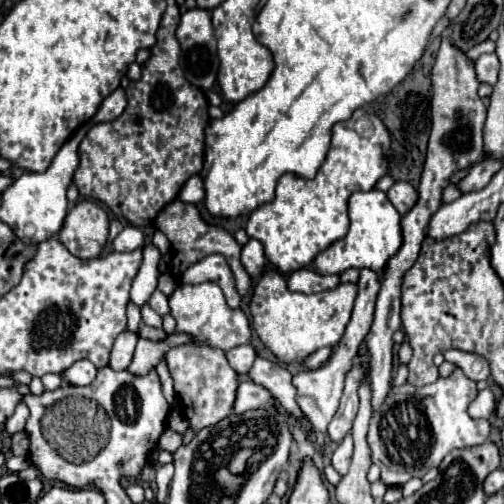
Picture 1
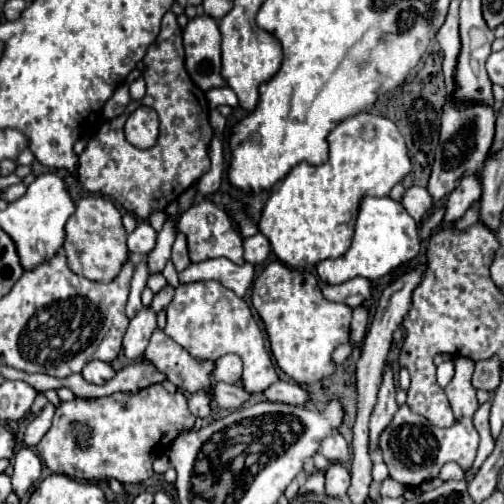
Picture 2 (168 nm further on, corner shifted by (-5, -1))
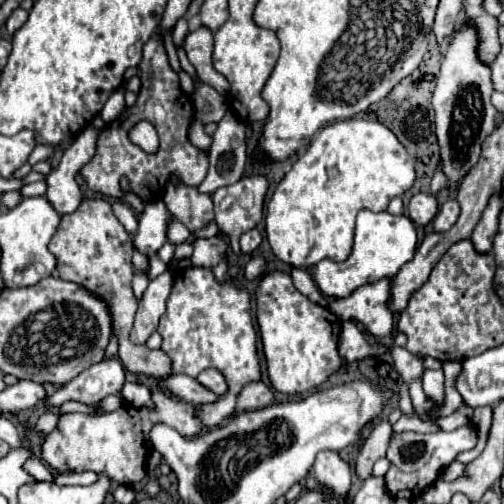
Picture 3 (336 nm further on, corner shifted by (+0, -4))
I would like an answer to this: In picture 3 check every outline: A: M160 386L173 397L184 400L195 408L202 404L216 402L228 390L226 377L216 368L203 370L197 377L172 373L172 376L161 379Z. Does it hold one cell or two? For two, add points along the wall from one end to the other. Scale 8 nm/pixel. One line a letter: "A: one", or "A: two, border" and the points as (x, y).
A: two, border (195, 379), (208, 388), (221, 396)

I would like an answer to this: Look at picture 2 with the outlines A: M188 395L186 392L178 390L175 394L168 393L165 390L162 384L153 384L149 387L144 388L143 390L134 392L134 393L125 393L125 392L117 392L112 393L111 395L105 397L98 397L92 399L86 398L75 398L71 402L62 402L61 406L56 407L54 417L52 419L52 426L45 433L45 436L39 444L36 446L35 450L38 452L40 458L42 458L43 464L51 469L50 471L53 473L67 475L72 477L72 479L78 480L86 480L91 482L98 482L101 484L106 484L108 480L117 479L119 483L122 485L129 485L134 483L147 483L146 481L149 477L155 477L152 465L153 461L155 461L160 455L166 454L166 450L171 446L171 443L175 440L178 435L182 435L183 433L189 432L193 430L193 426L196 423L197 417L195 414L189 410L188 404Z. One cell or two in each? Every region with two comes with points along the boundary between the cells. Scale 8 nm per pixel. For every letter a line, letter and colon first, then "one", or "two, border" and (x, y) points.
A: one

